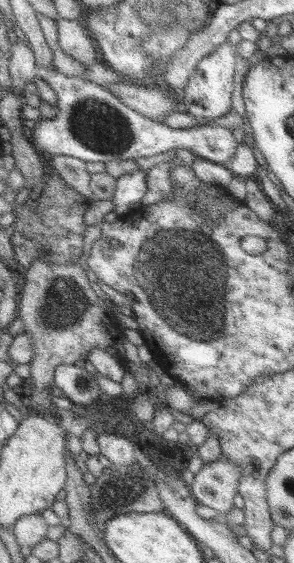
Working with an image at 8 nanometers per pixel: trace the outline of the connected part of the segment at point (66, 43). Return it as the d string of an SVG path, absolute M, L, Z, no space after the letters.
M57 16L56 42L58 49L77 63L88 65L95 61L95 44L82 22L67 21Z

